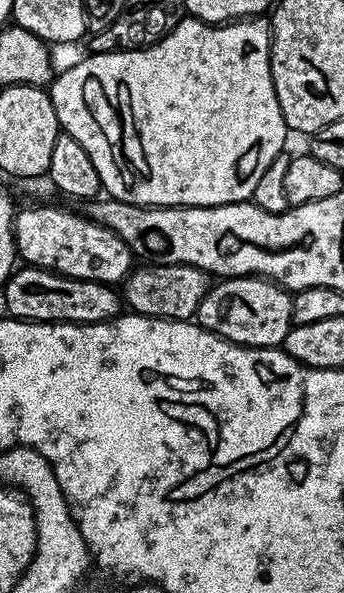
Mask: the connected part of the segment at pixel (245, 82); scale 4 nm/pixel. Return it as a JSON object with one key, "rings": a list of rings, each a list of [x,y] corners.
{"rings":[[[185,18],[174,26],[170,34],[147,48],[97,52],[85,57],[81,64],[66,69],[51,81],[50,95],[61,129],[75,138],[86,154],[90,154],[90,162],[94,162],[94,170],[98,170],[101,189],[111,199],[143,204],[146,208],[213,208],[223,204],[242,204],[251,201],[254,186],[258,186],[266,166],[270,166],[270,162],[285,151],[284,139],[290,136],[290,129],[282,118],[272,81],[272,38],[267,19],[249,18],[227,24],[205,24],[202,20]]]}

